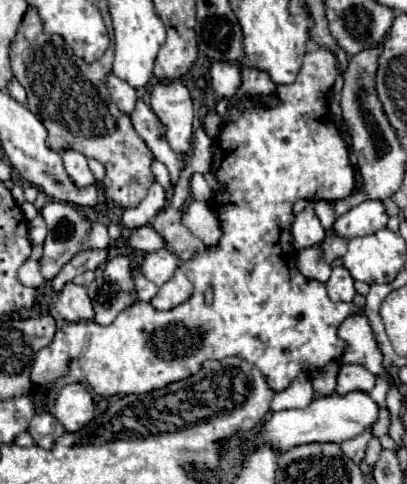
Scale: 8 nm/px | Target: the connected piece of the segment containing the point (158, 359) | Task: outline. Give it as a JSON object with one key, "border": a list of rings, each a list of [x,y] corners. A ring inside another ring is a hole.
{"border":[[[315,50],[315,54],[305,54],[305,60],[303,60],[303,68],[297,76],[297,80],[289,86],[277,86],[269,80],[269,76],[265,76],[265,72],[257,70],[257,68],[243,68],[241,70],[243,74],[243,86],[239,88],[239,92],[235,94],[237,98],[237,104],[245,110],[243,116],[235,122],[235,124],[227,124],[221,128],[221,134],[215,138],[219,146],[215,146],[215,154],[213,154],[213,174],[219,182],[223,182],[227,188],[225,192],[217,194],[213,198],[213,204],[211,208],[217,212],[219,220],[221,220],[221,228],[223,228],[223,238],[219,240],[219,244],[209,250],[209,252],[203,252],[199,256],[195,256],[193,260],[189,262],[183,262],[181,264],[181,270],[189,276],[189,280],[193,282],[195,290],[193,290],[193,296],[203,296],[205,294],[205,288],[209,284],[213,284],[213,292],[215,292],[215,298],[213,298],[213,304],[207,306],[205,300],[193,300],[189,298],[185,304],[179,304],[177,308],[169,310],[169,312],[157,312],[149,302],[137,302],[133,304],[133,308],[127,308],[125,312],[121,312],[109,326],[99,326],[97,322],[71,322],[63,328],[59,328],[51,340],[49,346],[41,348],[35,356],[35,362],[33,362],[33,370],[31,370],[31,394],[39,394],[43,396],[43,404],[37,408],[37,412],[51,412],[53,404],[55,404],[55,398],[59,394],[59,390],[65,386],[65,384],[71,384],[71,382],[81,382],[81,384],[87,384],[93,388],[93,392],[97,392],[101,398],[109,398],[109,396],[115,396],[115,394],[145,394],[145,392],[151,392],[151,390],[157,390],[157,388],[163,388],[165,384],[171,384],[173,380],[183,380],[185,376],[191,376],[193,372],[197,372],[197,368],[201,368],[201,362],[207,360],[207,358],[215,358],[215,360],[221,360],[225,356],[241,356],[253,364],[257,364],[261,368],[261,372],[267,376],[269,380],[269,386],[275,390],[275,392],[281,392],[285,390],[291,380],[297,376],[299,370],[307,370],[307,372],[313,372],[317,366],[323,366],[325,362],[333,360],[333,358],[339,358],[341,352],[345,350],[345,344],[343,340],[337,338],[337,326],[341,324],[341,320],[345,320],[345,316],[353,314],[353,312],[363,312],[363,308],[357,308],[355,304],[347,304],[347,302],[331,302],[327,292],[325,292],[325,286],[321,282],[315,282],[315,280],[307,280],[299,270],[297,270],[297,252],[291,244],[291,232],[289,232],[289,224],[293,222],[293,212],[291,212],[291,206],[295,204],[295,200],[299,198],[305,198],[305,200],[327,200],[327,202],[337,202],[337,200],[343,200],[347,198],[353,190],[355,190],[355,172],[353,172],[353,166],[349,162],[349,150],[347,150],[347,144],[343,142],[341,138],[341,132],[339,128],[333,124],[333,120],[329,118],[329,108],[323,100],[323,94],[333,86],[335,78],[337,78],[337,66],[335,66],[335,56],[327,50]],[[269,94],[275,94],[279,98],[279,106],[277,108],[265,108],[261,102],[257,102],[253,96],[269,96]]]}

